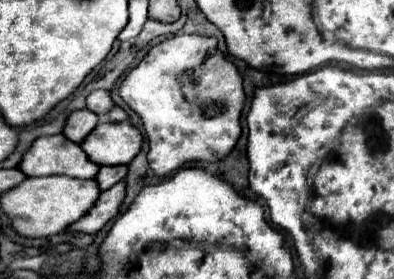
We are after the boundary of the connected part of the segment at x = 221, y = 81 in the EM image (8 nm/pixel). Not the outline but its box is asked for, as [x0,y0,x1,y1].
[120,34,246,176]

